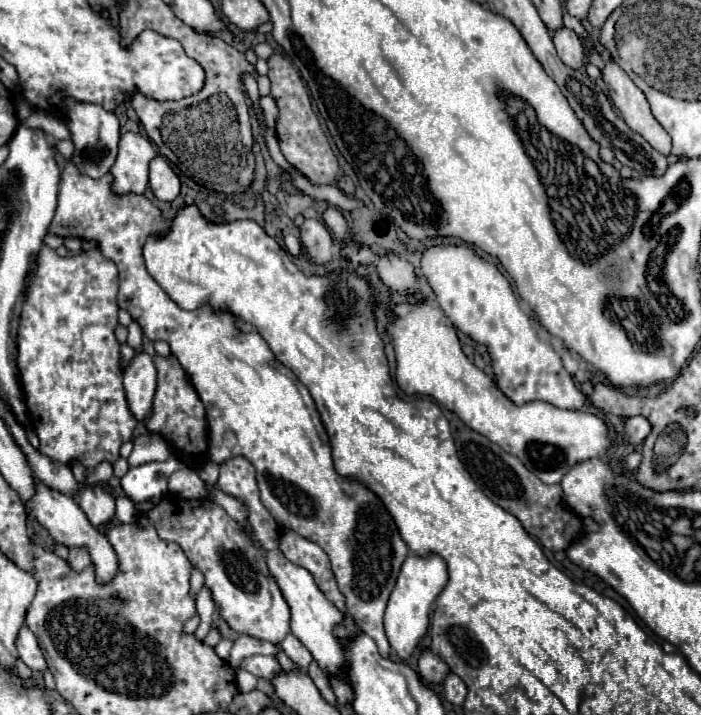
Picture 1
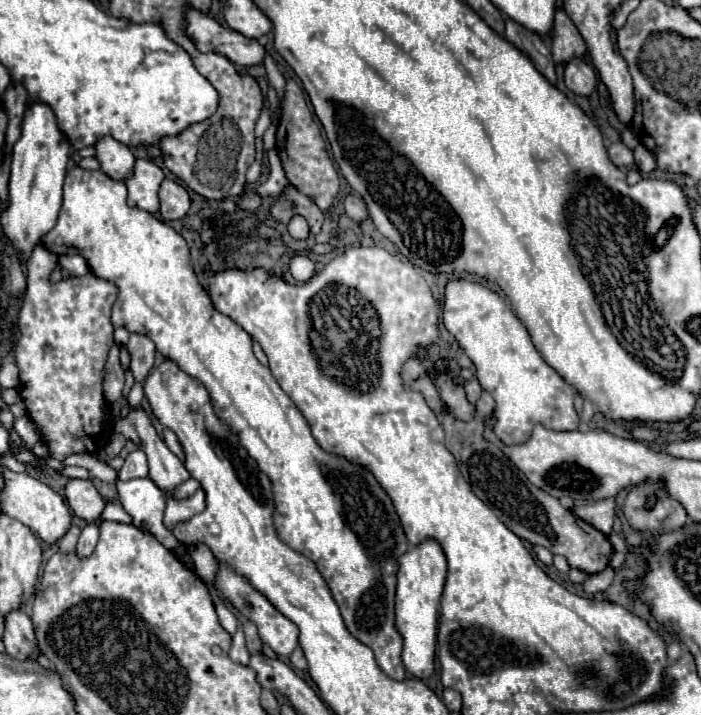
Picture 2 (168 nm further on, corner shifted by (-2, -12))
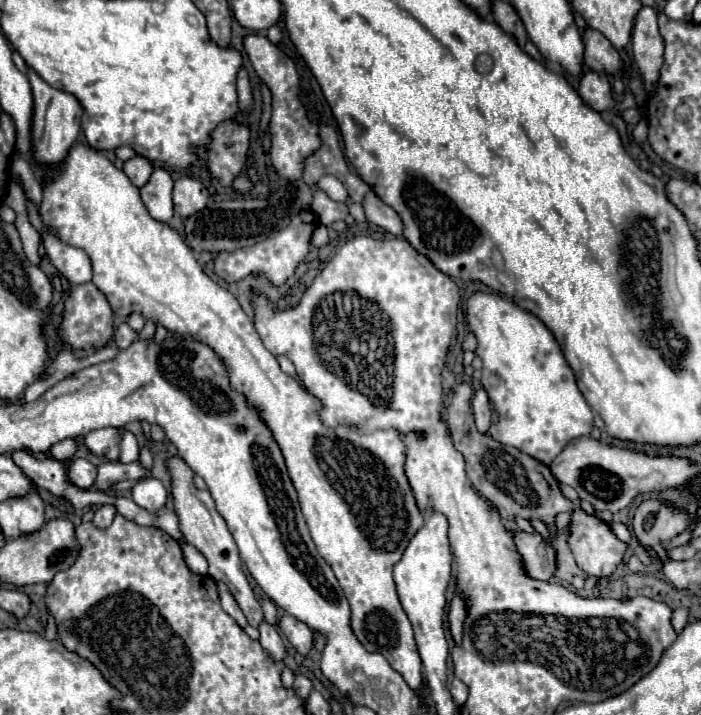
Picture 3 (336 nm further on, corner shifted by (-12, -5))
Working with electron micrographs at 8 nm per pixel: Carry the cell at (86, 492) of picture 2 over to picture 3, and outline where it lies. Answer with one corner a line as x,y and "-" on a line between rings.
72,457
68,461
68,479
80,487
80,489
88,489
94,485
96,479
96,467
88,461
88,459
80,459
80,457

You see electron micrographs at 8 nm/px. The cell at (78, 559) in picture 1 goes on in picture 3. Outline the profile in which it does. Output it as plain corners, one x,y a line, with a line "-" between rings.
108,503
108,505
102,505
102,507
98,507
98,511
96,511
96,515
94,515
94,525
96,527
108,527
108,525
112,525
112,519
114,519
114,515
116,515
116,507
112,505
112,503

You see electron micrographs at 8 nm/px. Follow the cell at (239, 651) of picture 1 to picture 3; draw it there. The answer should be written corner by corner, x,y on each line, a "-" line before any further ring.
172,457
170,459
170,475
172,475
172,497
174,497
174,511
176,515
180,517
180,531
184,533
184,539
194,545
208,561
210,569
208,569
208,575
214,579
214,581
222,581
226,583
226,587
230,589
230,593
234,595
236,603
240,605
242,613
246,615
248,623
252,627
258,627
258,623
264,619
262,617
262,609
260,609
260,603
256,601
254,597
254,591
252,587
248,585
248,579
242,571
242,561
238,557
238,547
224,523
224,519
218,515
216,507
214,507
214,501
210,497
210,493
204,489
196,489
192,485
192,477
194,473
186,469
184,461
180,457

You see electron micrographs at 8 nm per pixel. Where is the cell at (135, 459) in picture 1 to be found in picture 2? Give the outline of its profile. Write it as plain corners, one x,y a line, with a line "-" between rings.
138,448
126,456
124,466
120,468
120,480
132,480
144,476
148,476
148,462
146,462
146,454

